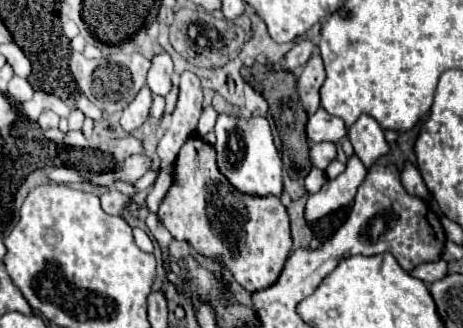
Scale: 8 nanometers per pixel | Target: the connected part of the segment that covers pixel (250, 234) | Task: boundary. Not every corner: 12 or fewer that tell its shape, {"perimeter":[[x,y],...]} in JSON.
{"perimeter":[[188,138],[158,214],[248,292],[292,248],[280,198],[230,190]]}

